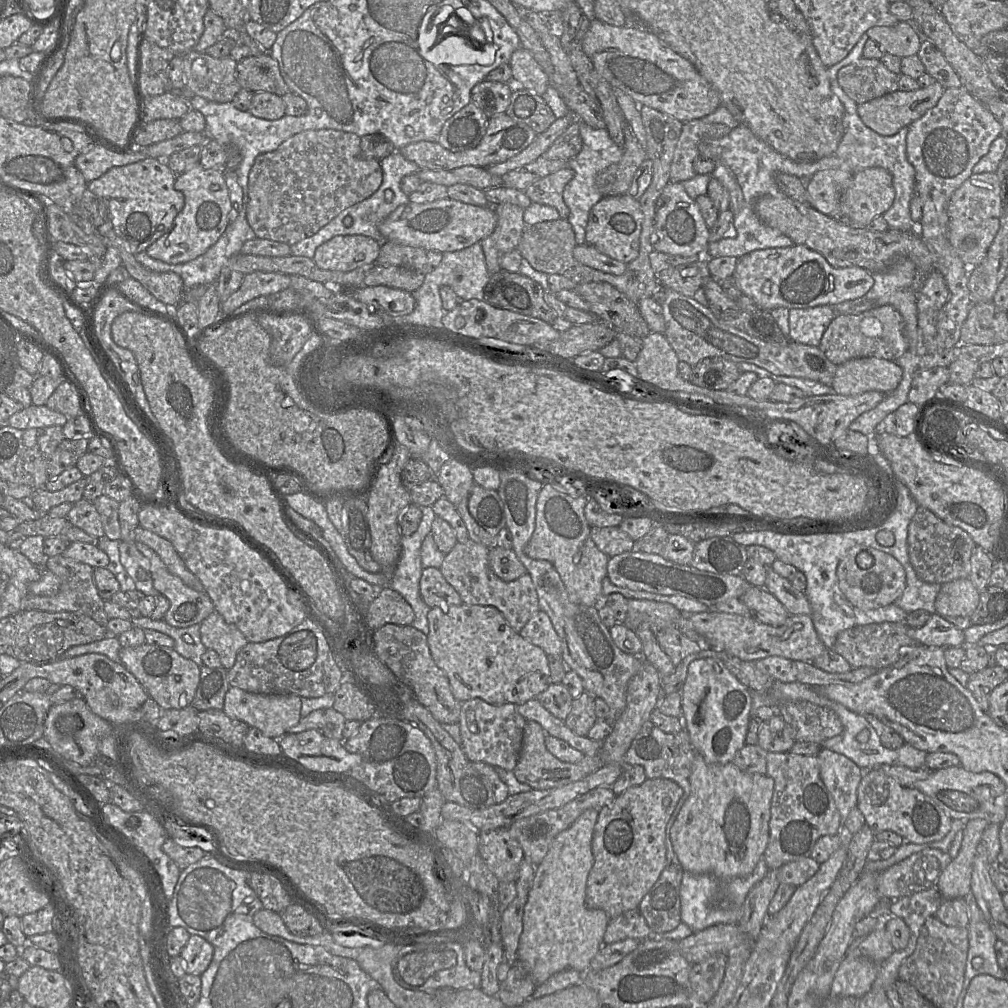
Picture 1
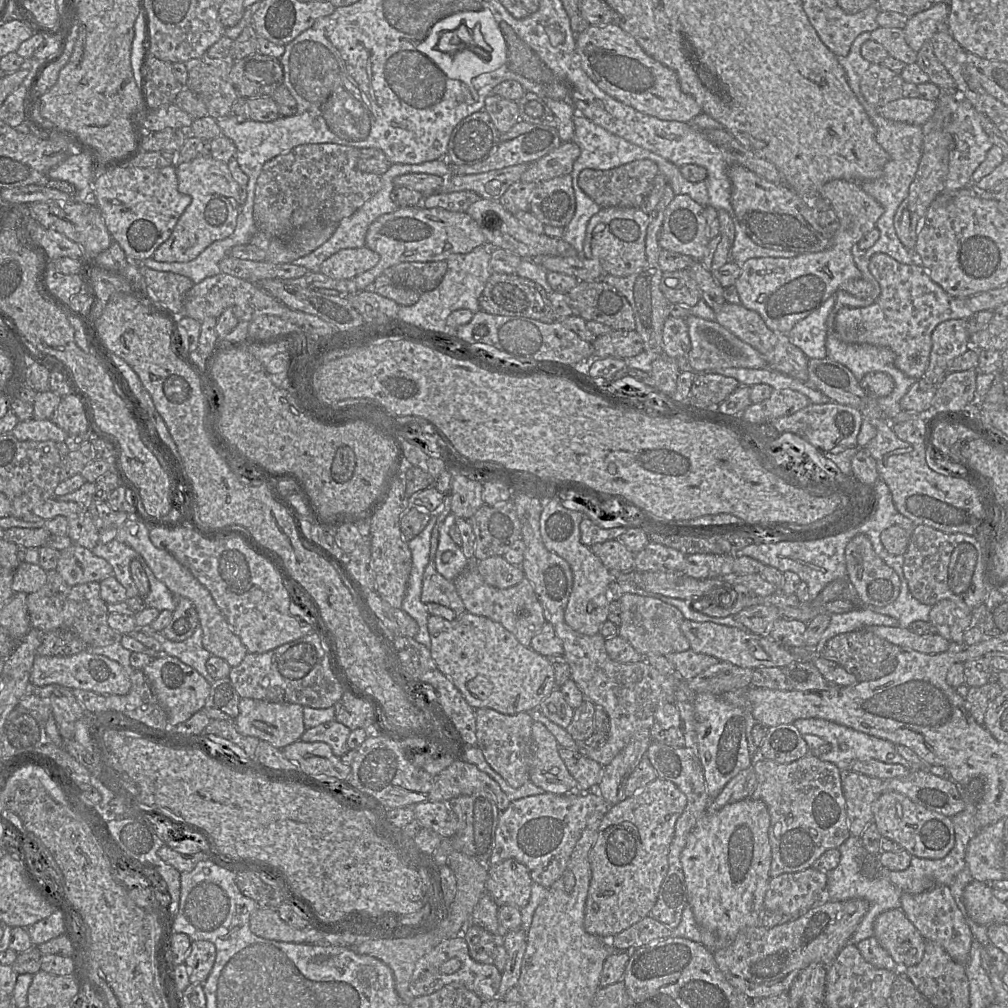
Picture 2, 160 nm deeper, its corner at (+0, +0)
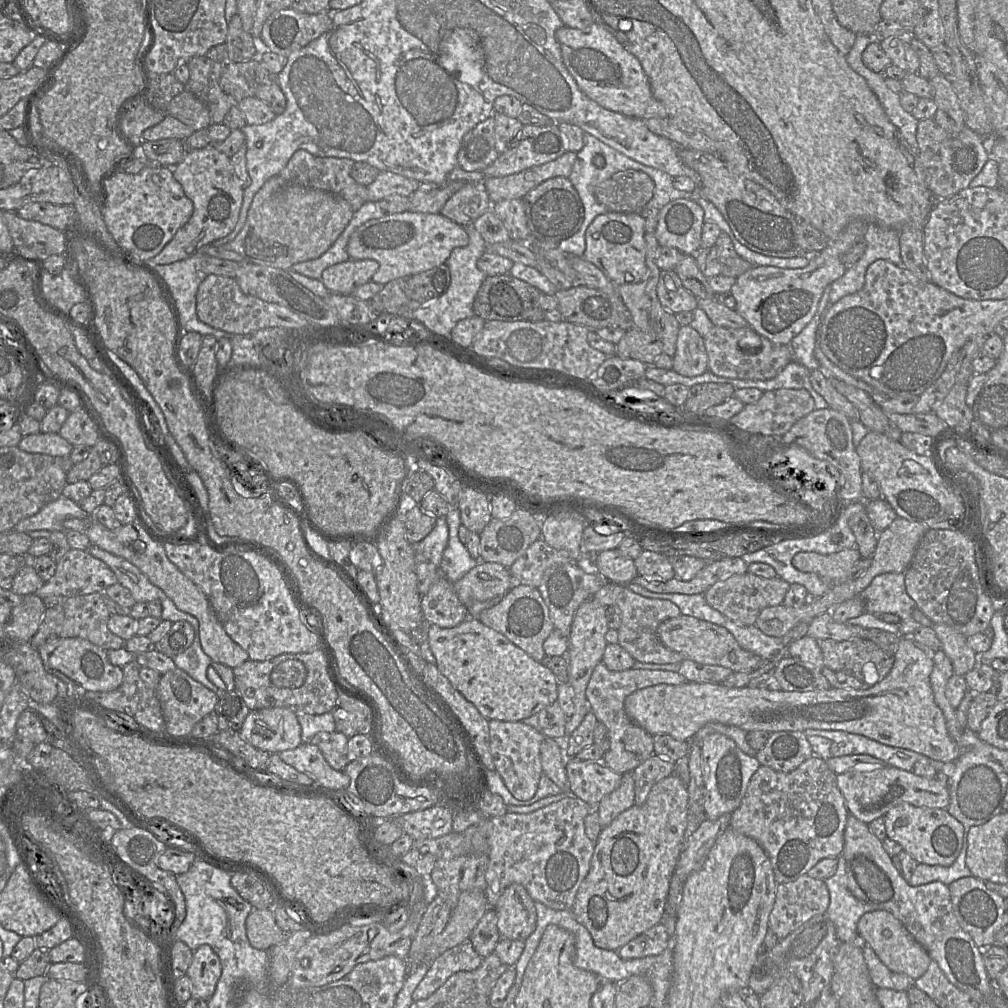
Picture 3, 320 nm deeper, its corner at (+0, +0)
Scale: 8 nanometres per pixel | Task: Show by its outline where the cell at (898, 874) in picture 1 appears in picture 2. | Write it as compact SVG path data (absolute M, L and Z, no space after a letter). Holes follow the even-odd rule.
M863 899L821 900L800 917L773 928L759 924L743 929L729 946L713 952L713 958L727 982L750 1002L787 993L802 970L815 963L828 967L836 959L839 952L849 943L868 908L868 902Z

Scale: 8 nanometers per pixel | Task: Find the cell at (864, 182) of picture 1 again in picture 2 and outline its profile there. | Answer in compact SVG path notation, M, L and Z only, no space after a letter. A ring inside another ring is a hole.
M831 180L819 188L817 195L829 202L839 220L830 245L820 252L791 258L750 258L741 264L740 275L734 283L740 303L757 312L771 330L780 333L788 334L798 321L811 314L838 290L861 299L872 294L872 285L862 277L854 262L853 247L857 247L859 240L876 227L884 212L883 206L855 181Z

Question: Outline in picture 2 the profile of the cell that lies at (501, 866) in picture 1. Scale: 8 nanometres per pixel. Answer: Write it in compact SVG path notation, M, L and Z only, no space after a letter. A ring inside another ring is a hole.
M514 859L488 865L486 892L498 907L524 908L531 897L532 883L528 868Z

